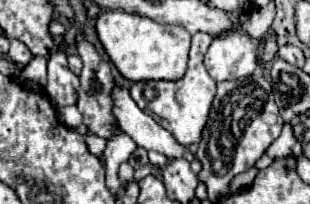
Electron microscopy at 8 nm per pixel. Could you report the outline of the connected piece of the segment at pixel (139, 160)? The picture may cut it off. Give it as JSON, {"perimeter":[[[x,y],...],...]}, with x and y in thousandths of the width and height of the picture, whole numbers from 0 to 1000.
{"perimeter":[[[442,721],[435,750],[416,770],[416,809],[423,809],[429,828],[448,828],[448,819],[461,819],[461,809],[474,809],[474,799],[481,799],[481,779],[474,779],[474,740],[455,730],[455,721]]]}

